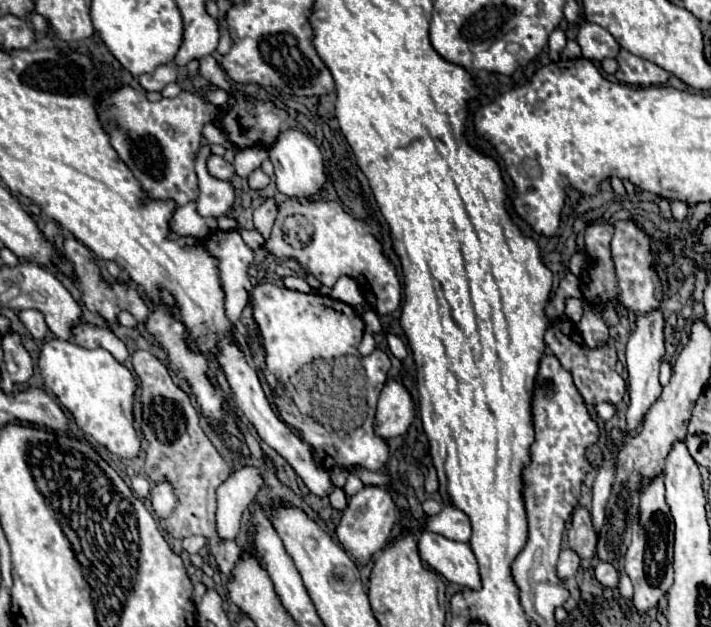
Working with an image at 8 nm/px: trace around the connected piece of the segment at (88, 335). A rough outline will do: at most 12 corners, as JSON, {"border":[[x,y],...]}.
{"border":[[93,324],[73,328],[73,344],[101,346],[125,362],[125,344],[109,330]]}

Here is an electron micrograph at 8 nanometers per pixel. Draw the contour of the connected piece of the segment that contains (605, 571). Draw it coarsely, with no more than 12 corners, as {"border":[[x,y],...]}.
{"border":[[597,560],[595,578],[615,588],[619,572],[609,562]]}

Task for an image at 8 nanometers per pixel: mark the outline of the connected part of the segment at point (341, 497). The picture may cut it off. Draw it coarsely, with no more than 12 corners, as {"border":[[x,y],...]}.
{"border":[[337,486],[329,494],[331,506],[343,510],[347,506],[345,492]]}

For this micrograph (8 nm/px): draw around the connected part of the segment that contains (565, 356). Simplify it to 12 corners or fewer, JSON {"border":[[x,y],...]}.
{"border":[[567,272],[545,306],[545,344],[587,404],[625,396],[615,348],[587,348],[563,313],[581,297]]}

